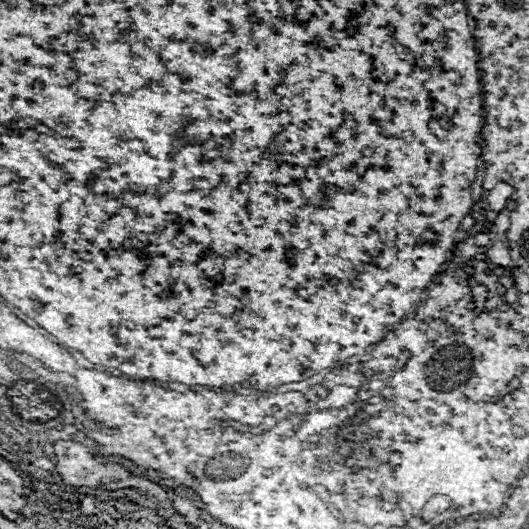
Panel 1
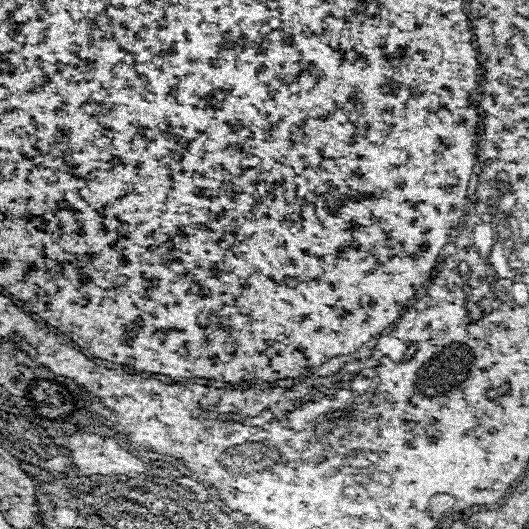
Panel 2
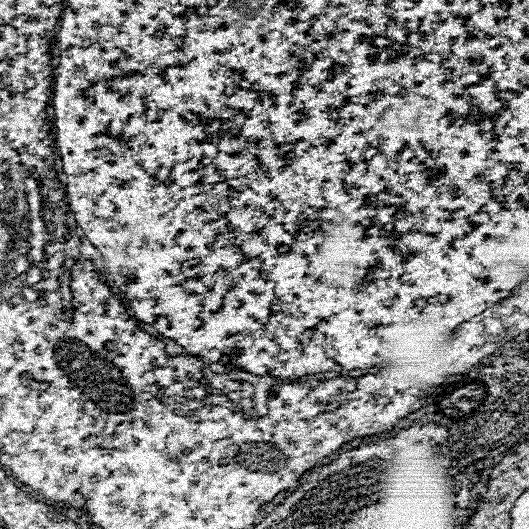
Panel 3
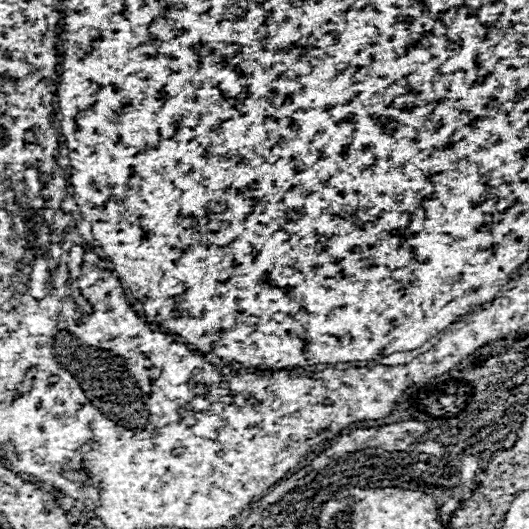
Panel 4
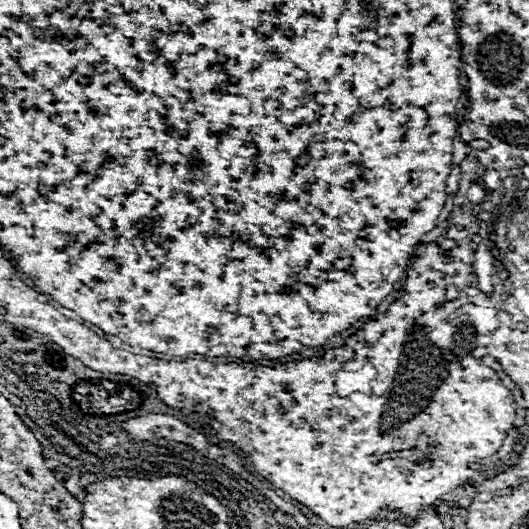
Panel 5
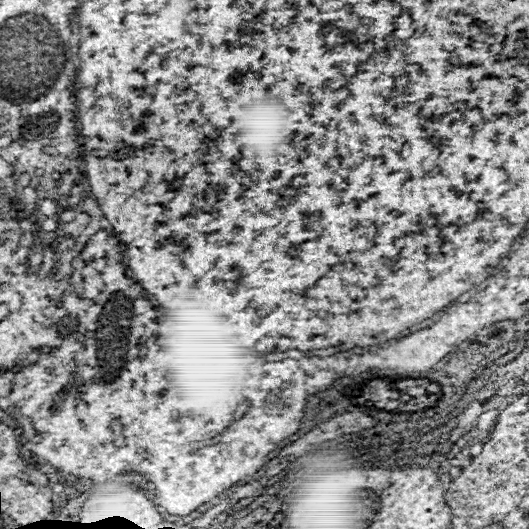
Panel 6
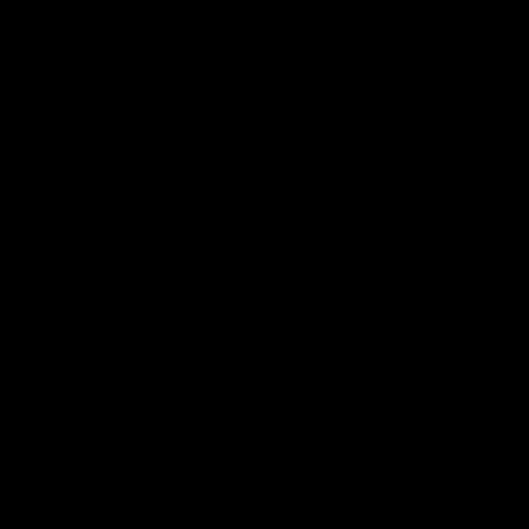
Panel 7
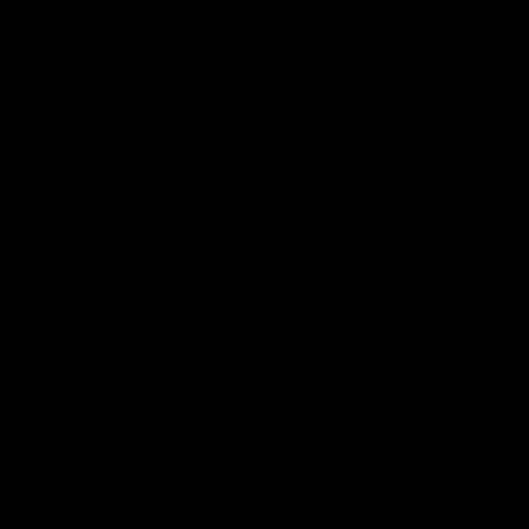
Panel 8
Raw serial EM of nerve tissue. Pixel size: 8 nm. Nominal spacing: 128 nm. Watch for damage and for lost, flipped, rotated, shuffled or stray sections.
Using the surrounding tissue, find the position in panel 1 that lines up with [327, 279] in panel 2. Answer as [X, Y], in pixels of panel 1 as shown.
[327, 279]

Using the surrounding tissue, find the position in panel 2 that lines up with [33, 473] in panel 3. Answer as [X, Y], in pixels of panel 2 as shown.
[495, 473]

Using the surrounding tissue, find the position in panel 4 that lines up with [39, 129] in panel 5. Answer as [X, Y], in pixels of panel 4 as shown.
[489, 129]

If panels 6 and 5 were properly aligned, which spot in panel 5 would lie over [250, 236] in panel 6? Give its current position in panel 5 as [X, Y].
[278, 236]

